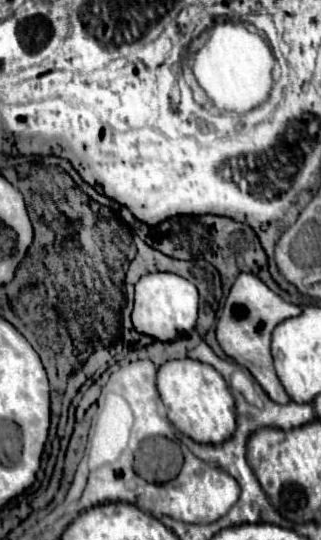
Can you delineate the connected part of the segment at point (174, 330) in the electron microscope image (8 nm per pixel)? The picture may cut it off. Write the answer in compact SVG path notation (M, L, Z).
M153 273L153 275L145 275L135 285L135 307L131 319L135 331L143 335L149 335L157 341L175 341L195 331L197 315L199 315L197 287L179 275Z

